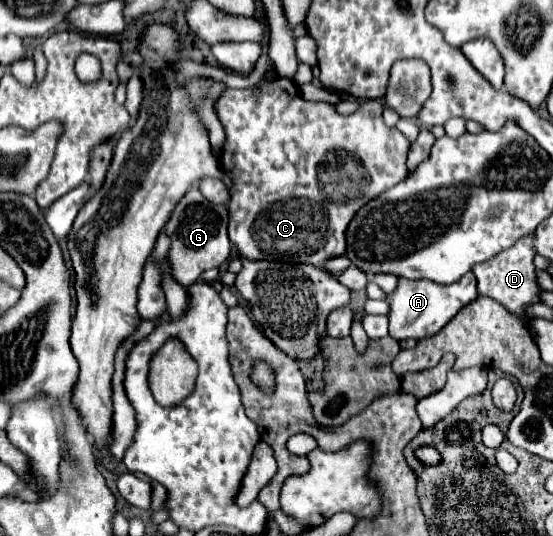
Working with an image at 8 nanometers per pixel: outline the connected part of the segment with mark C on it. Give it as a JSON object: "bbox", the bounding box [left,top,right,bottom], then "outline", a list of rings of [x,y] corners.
{"bbox":[215,78,411,268],"outline":[[[275,78],[267,84],[263,84],[257,94],[251,88],[245,88],[245,90],[227,88],[223,92],[223,96],[217,100],[215,108],[217,108],[217,116],[223,124],[223,128],[227,132],[227,144],[219,152],[219,164],[235,182],[235,186],[231,188],[231,200],[229,200],[229,240],[231,240],[231,244],[237,246],[239,256],[243,256],[247,260],[283,260],[285,258],[291,262],[303,262],[303,264],[323,268],[323,264],[329,258],[341,256],[345,252],[345,230],[347,230],[347,224],[351,222],[351,216],[355,216],[355,212],[363,204],[367,204],[367,200],[373,200],[377,192],[383,192],[389,186],[393,188],[395,184],[399,184],[399,180],[404,180],[408,174],[406,162],[411,143],[397,128],[389,128],[383,124],[381,100],[361,102],[357,112],[353,112],[349,116],[341,116],[335,112],[333,104],[303,100],[297,84],[293,80]]]}

